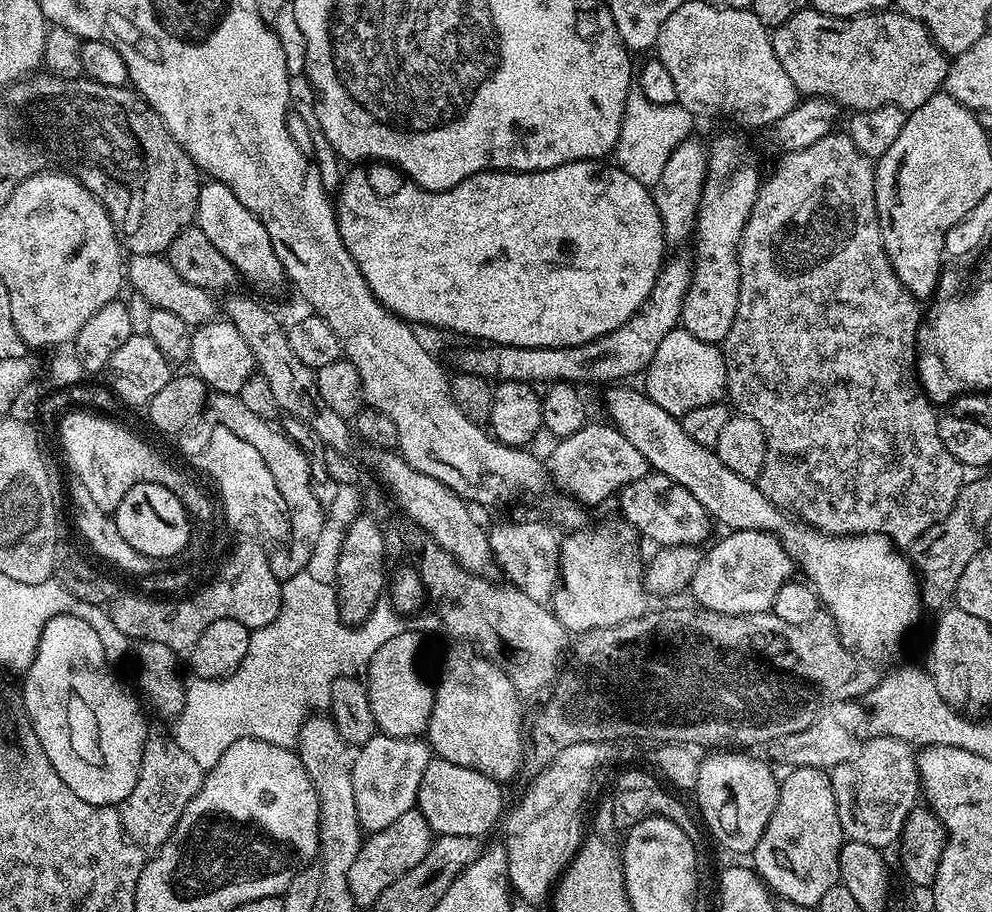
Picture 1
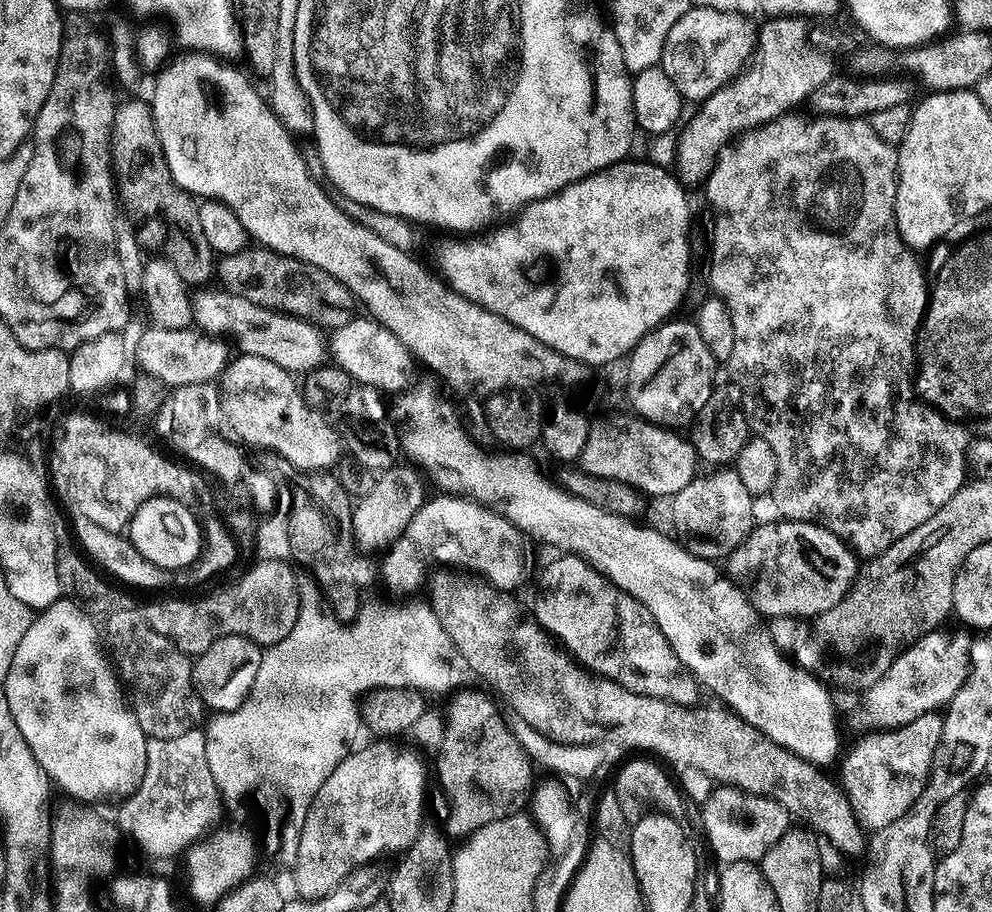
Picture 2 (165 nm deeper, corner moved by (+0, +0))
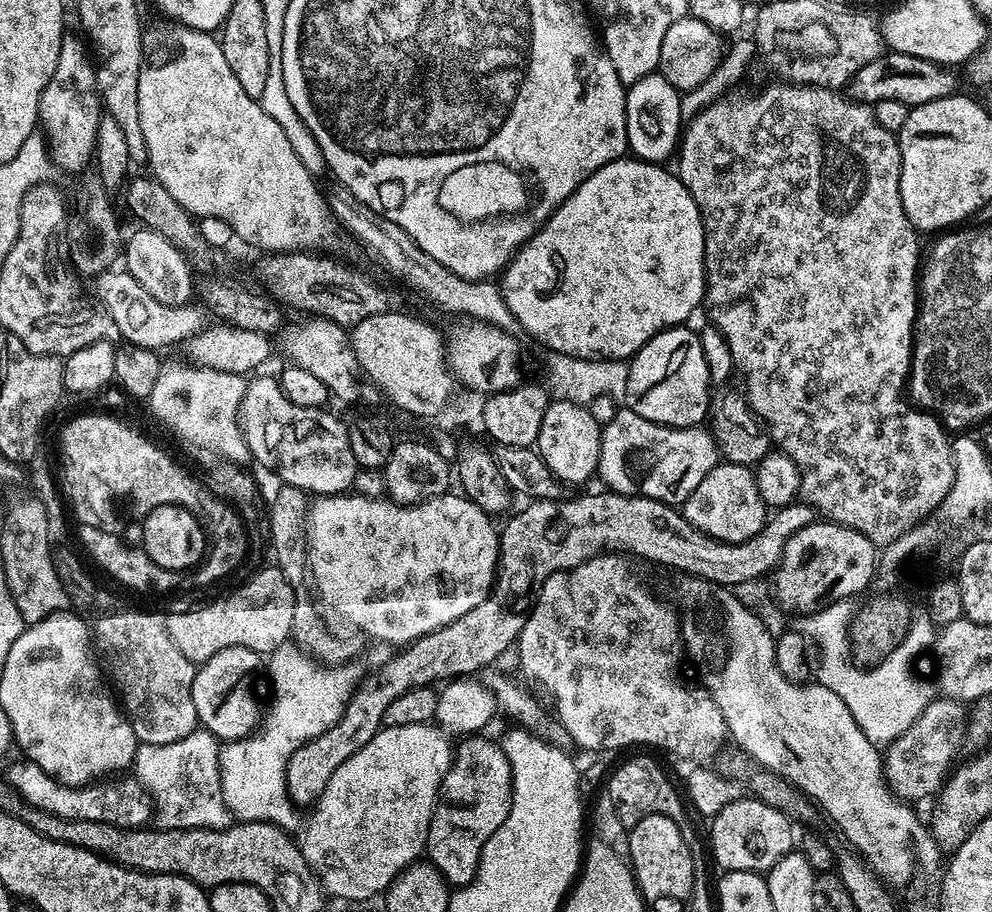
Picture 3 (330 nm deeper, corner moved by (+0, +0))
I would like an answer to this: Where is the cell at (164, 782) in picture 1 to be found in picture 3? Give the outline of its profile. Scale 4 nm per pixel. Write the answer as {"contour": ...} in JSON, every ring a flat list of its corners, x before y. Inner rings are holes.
{"contour":[[203,730,194,731,178,742,137,747,134,775,154,799,154,808,163,827,229,828,234,823,232,811,222,794,221,747,221,741]]}

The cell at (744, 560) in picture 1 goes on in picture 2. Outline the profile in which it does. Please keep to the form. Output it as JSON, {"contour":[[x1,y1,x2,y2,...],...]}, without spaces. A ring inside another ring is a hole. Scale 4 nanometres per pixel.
{"contour":[[777,519,777,524,764,524,753,527,752,533,726,557,726,575,732,584,750,591,752,605,761,616,798,616,815,618,821,616,830,606,838,606,842,598,856,581,858,557,844,541,838,539,829,528,801,520],[816,544,828,544,828,556]]}

